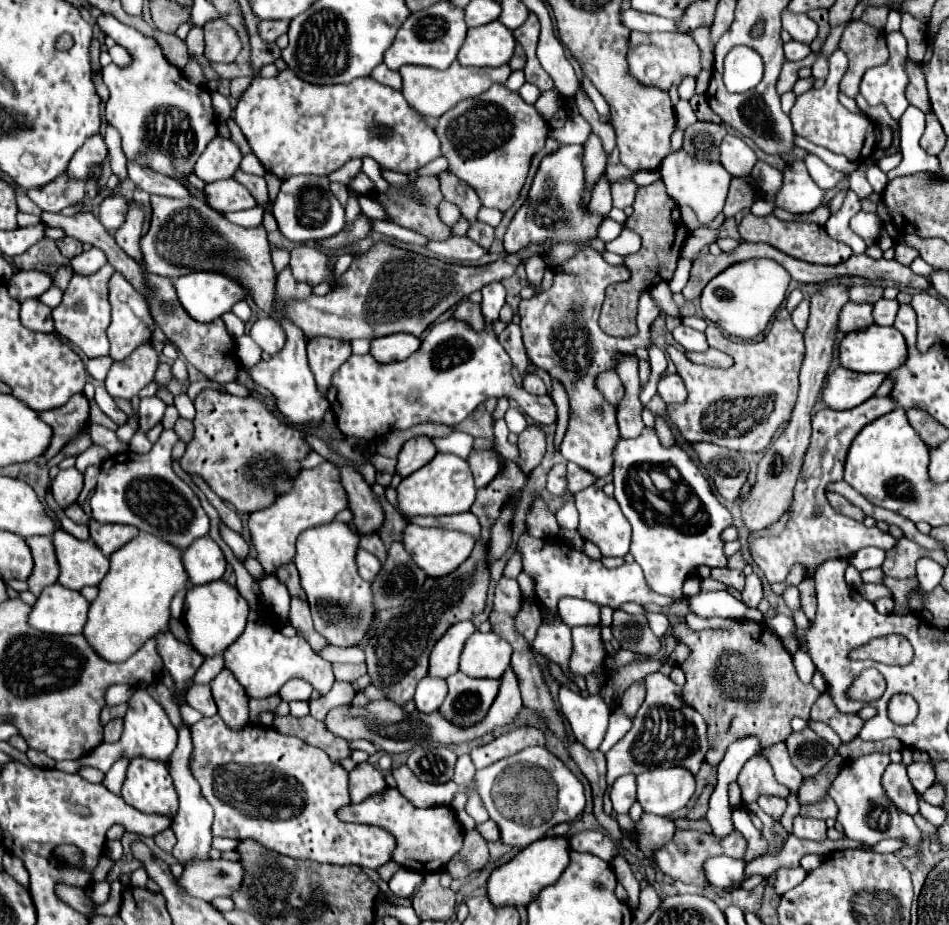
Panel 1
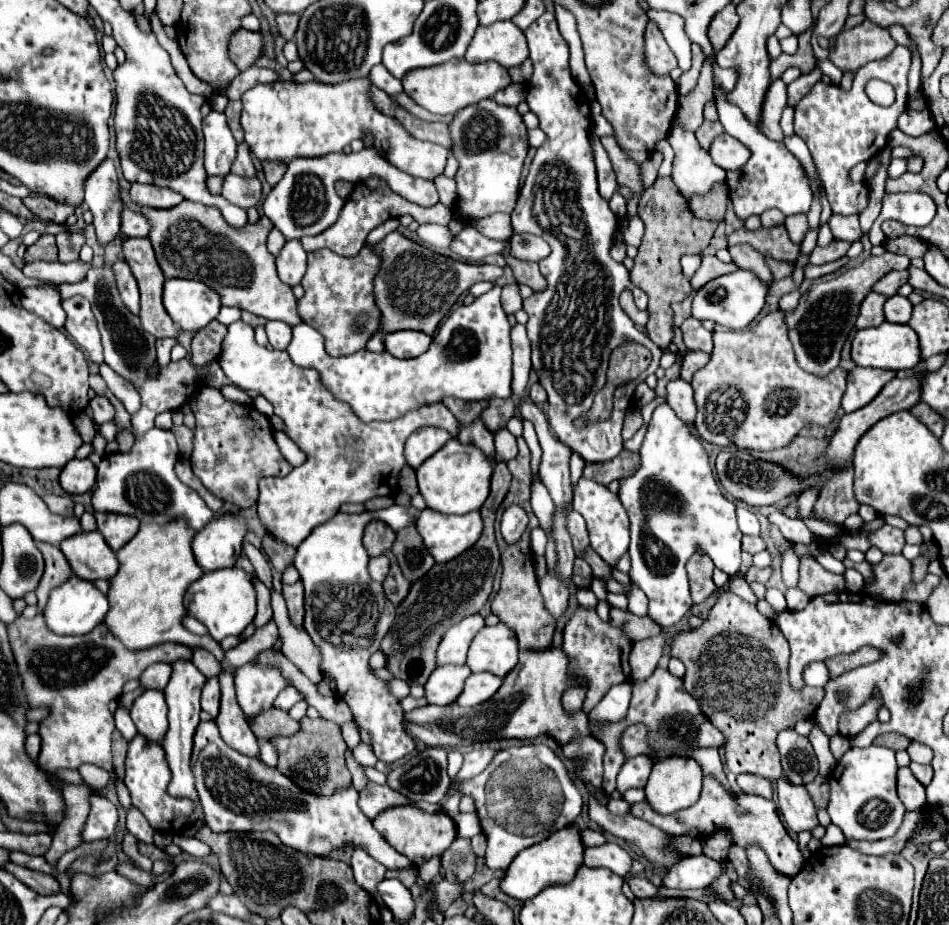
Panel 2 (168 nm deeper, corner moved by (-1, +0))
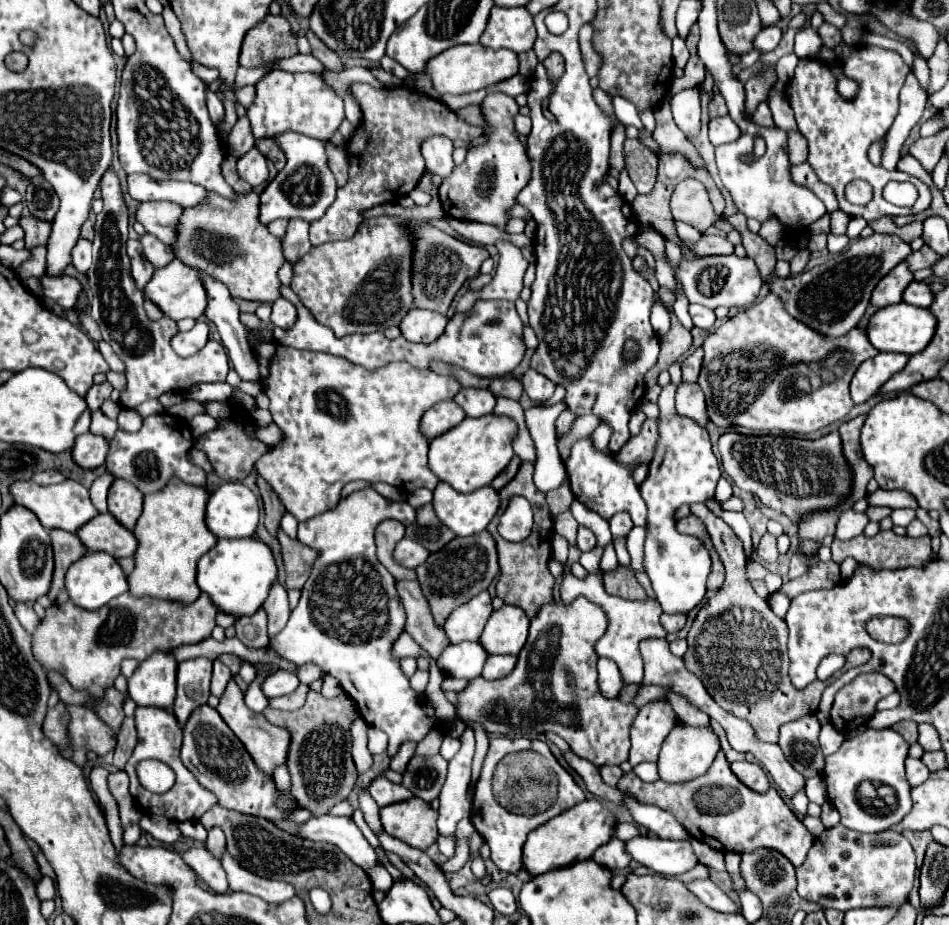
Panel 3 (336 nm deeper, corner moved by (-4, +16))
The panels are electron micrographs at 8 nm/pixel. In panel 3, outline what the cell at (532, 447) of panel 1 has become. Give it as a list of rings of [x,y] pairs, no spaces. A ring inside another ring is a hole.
[[[523,462],[517,476],[503,488],[499,490],[501,496],[501,510],[507,508],[509,500],[513,496],[525,496],[535,512],[535,524],[533,524],[533,532],[529,534],[527,540],[523,542],[505,542],[499,532],[497,532],[497,520],[499,516],[493,518],[493,522],[489,522],[487,530],[491,532],[491,536],[497,542],[497,554],[499,554],[499,568],[501,568],[501,580],[497,582],[497,596],[505,602],[505,604],[513,604],[525,610],[525,614],[531,618],[535,616],[535,612],[539,610],[539,606],[547,604],[553,600],[553,584],[555,578],[551,576],[551,572],[547,572],[547,560],[551,560],[551,536],[553,536],[553,518],[551,512],[547,508],[545,502],[545,494],[539,492],[531,480],[533,476],[533,464],[531,462]]]

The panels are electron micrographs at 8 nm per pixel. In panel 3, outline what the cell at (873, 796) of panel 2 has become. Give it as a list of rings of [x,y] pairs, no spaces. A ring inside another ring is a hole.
[[[867,728],[855,738],[845,740],[835,754],[825,758],[823,780],[827,784],[827,796],[829,796],[829,802],[839,810],[843,826],[855,832],[865,832],[865,834],[883,832],[883,830],[889,830],[893,824],[901,822],[907,816],[907,812],[911,812],[911,796],[909,796],[911,786],[905,778],[907,752],[909,752],[909,744],[895,730]]]

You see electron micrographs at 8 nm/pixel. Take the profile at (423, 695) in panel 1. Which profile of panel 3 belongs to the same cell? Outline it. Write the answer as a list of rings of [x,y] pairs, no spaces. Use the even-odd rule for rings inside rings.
[[[463,642],[451,644],[443,650],[439,658],[439,668],[451,678],[477,678],[481,676],[483,664],[487,660],[487,652],[479,642]]]

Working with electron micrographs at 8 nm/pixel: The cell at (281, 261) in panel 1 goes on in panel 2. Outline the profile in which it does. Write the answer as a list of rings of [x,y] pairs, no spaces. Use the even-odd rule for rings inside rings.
[[[274,228],[274,230],[270,232],[270,236],[268,236],[268,250],[270,250],[274,256],[278,256],[280,250],[284,248],[284,244],[286,244],[286,238]]]

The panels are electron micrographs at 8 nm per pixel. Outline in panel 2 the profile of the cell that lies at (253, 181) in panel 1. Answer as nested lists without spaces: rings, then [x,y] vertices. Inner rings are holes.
[[[242,142],[238,146],[238,156],[236,156],[236,162],[232,164],[232,174],[240,174],[240,176],[246,176],[246,178],[256,178],[256,168],[252,164],[252,158],[250,158],[250,150],[248,150],[248,144]]]

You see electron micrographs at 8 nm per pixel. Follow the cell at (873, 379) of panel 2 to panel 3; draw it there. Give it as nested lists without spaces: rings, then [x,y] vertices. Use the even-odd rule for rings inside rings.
[[[881,352],[875,358],[869,358],[863,362],[853,380],[851,380],[851,398],[855,404],[867,402],[871,396],[879,392],[879,388],[899,370],[905,368],[909,356],[907,354],[893,354],[893,352]]]

